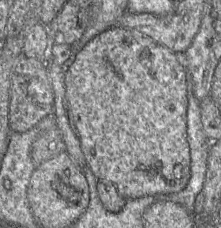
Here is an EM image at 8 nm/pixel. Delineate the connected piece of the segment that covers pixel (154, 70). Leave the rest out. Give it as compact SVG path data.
M116 24L95 36L77 53L75 60L65 72L65 89L68 106L80 139L81 150L87 165L98 180L111 183L125 199L179 192L185 188L190 178L190 149L187 140L187 71L181 56L137 30Z

